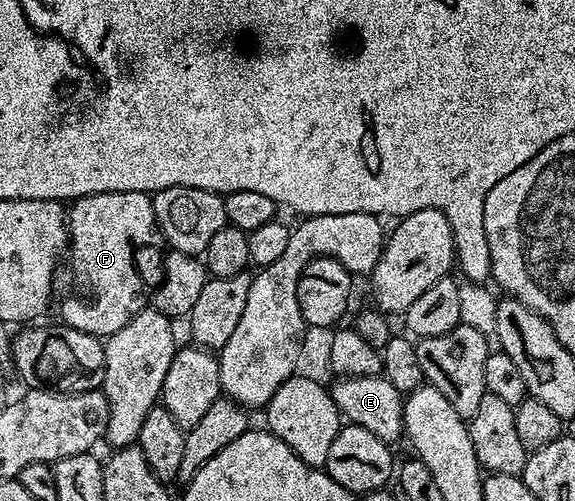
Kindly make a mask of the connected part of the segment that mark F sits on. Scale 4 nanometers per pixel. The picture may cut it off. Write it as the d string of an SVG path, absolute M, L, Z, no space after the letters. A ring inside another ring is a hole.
M94 192L91 196L82 196L80 199L73 201L68 208L68 256L74 259L74 293L66 296L62 300L62 320L61 323L68 328L75 328L81 332L87 332L99 338L109 338L120 330L134 316L140 307L138 301L138 291L142 288L142 280L138 277L138 268L134 265L134 244L150 244L155 239L159 239L160 233L156 214L154 213L153 199L144 192Z

